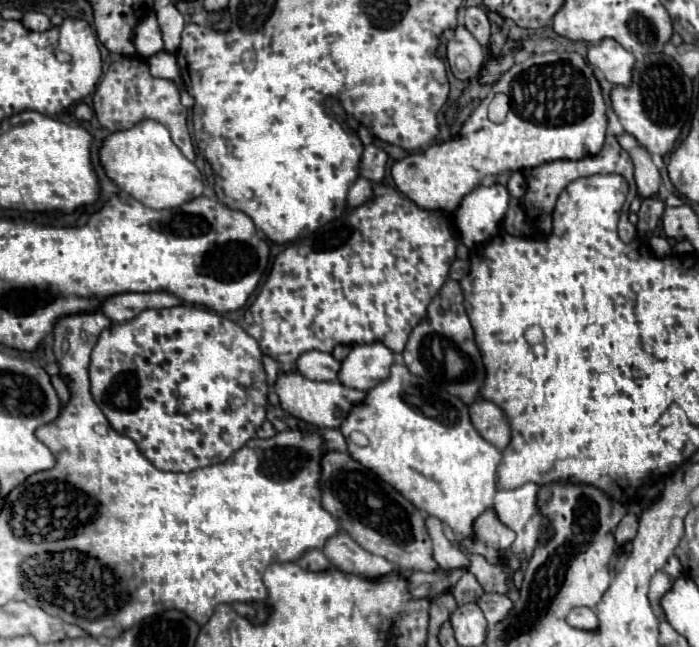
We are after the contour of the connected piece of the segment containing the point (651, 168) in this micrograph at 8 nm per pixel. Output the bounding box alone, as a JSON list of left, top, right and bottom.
[617,134,661,198]

